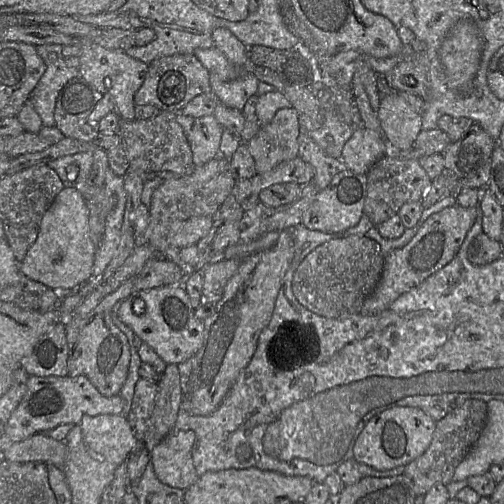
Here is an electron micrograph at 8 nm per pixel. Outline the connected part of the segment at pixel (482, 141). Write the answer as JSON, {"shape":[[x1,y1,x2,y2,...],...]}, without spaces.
{"shape":[[474,123,463,137,451,142,443,151,446,172,452,172,459,180,474,176,490,162,496,144,479,124]]}

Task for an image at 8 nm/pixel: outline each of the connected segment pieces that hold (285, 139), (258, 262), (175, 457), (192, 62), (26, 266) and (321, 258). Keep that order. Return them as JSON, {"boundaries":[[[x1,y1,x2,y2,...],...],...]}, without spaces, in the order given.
{"boundaries":[[[293,107,278,110,271,122,261,126,257,134,247,142,248,149,255,161,257,174,270,171,280,163,297,157,299,133,299,113]],[[293,229,282,230,273,247,244,258,226,284,213,314,203,320,204,341,193,357,187,393,182,400,182,408,191,415,211,415,250,362,259,336,272,317,278,292,293,256]],[[173,430,150,455,157,478,166,485,186,490,199,478,193,464,193,431]],[[176,54,155,59,148,66,144,83,134,95,134,104,153,105,160,111,179,111,196,96,211,91,210,74,194,54]],[[65,187,44,214,38,237,20,264,20,270,29,279,63,294,91,279,96,249,83,196,76,188]],[[351,235,327,241,311,251,299,264,292,279,292,292,309,311,326,318,344,318,358,314,365,300,375,291,384,267,381,246,365,235]]]}

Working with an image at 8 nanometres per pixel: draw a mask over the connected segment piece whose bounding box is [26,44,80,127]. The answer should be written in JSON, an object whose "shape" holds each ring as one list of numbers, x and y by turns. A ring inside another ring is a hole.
{"shape":[[43,44,35,46,46,64,46,71,31,92,28,101,41,117,43,126,55,126,54,111,57,97,64,85,80,76,79,68,68,67,64,61,61,44]]}

